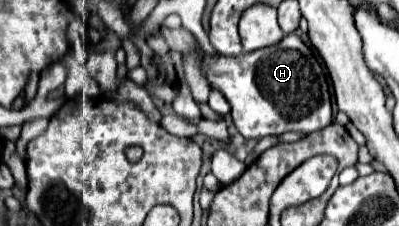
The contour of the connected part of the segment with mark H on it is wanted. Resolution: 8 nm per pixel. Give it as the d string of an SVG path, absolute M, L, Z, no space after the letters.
M285 35L279 45L271 45L269 49L257 49L253 53L241 53L237 57L225 55L207 55L201 51L201 73L209 81L211 89L221 91L221 95L231 105L231 117L237 131L245 139L261 139L267 135L283 135L287 131L305 131L313 133L327 127L333 121L331 115L331 97L327 79L313 51L295 35Z

